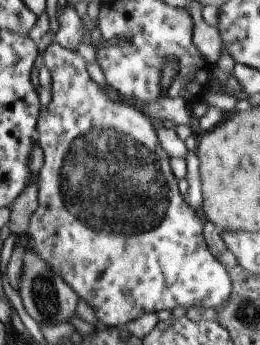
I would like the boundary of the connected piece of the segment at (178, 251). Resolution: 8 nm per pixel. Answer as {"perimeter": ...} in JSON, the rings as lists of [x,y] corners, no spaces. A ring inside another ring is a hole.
{"perimeter":[[[53,41],[42,53],[45,67],[49,70],[52,80],[52,99],[40,109],[38,117],[37,139],[38,145],[44,151],[44,165],[38,177],[38,209],[34,214],[33,222],[28,223],[28,234],[32,239],[32,251],[46,259],[52,267],[54,273],[62,275],[66,283],[77,291],[79,297],[83,299],[95,312],[98,322],[107,327],[124,328],[127,323],[134,321],[144,315],[144,313],[158,313],[164,309],[174,309],[183,307],[186,310],[192,308],[208,309],[224,306],[233,294],[233,278],[229,274],[229,269],[210,251],[205,239],[205,219],[202,214],[194,211],[194,207],[180,193],[178,189],[178,179],[174,177],[170,169],[170,155],[158,139],[156,127],[145,113],[138,108],[130,107],[125,103],[118,103],[110,99],[105,91],[102,91],[88,71],[88,65],[84,57],[79,52],[62,47],[57,41]]]}

